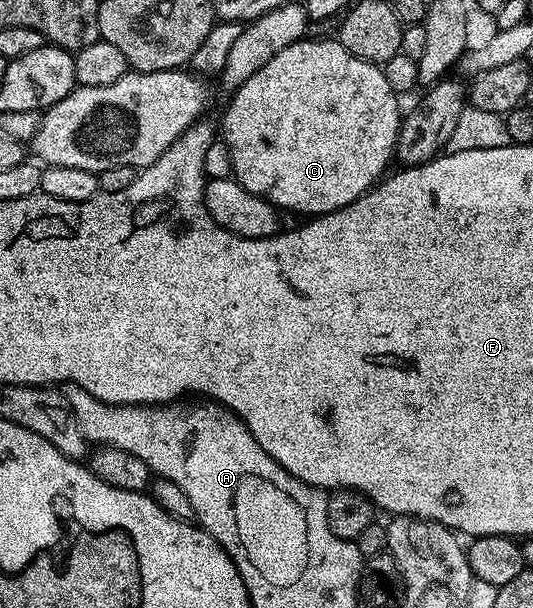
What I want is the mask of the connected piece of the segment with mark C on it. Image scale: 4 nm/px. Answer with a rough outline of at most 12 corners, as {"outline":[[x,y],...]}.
{"outline":[[337,39],[237,86],[233,178],[336,211],[395,160],[399,94]]}

